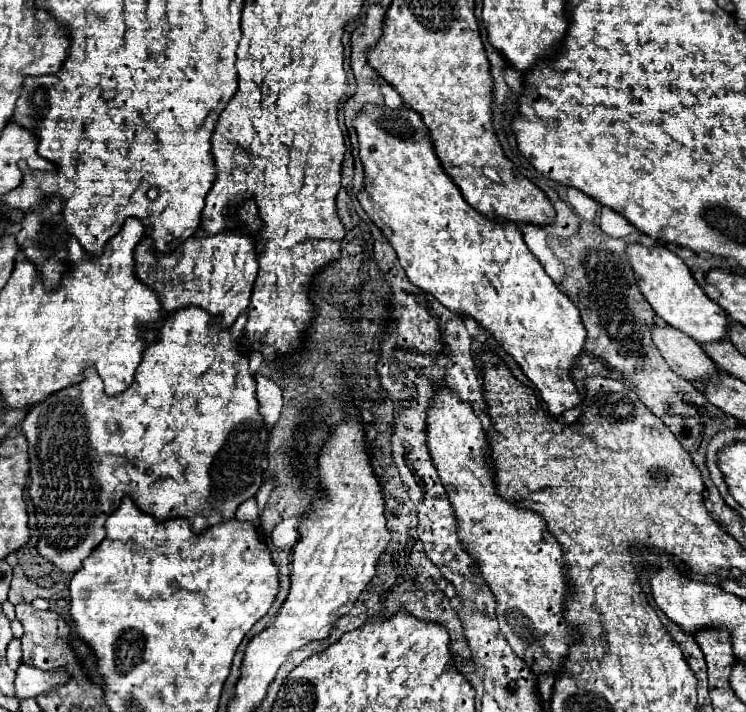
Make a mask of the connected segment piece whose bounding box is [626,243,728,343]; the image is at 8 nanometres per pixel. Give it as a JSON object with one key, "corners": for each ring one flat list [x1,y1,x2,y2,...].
{"corners":[[630,243,626,247,626,255,638,277,636,283,640,293,650,303,654,313,660,315,668,325,680,329,698,343,712,343,726,337,728,321,724,309,706,297,706,293,694,281,690,269,680,257,670,253,664,245,646,247,642,243]]}

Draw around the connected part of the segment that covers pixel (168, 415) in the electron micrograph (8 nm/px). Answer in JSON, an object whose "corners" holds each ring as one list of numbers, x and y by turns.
{"corners":[[186,307,178,309,176,313,168,315,164,321,164,327,158,331,158,341,150,343,144,353,142,353,142,363,136,369,134,383,120,395,116,397,106,397,104,395,104,383,102,379,94,373,94,369,86,369,84,381,62,389,48,397,46,401,34,405,26,419,22,421,22,433,26,435,28,441,28,453,30,453,30,485,28,485,28,495,34,503,34,513,36,513,36,527,38,527,38,555,56,565,62,573,76,573,82,569,82,561,100,545,104,537,104,523,106,519,118,509,122,497,130,497,142,513,152,515,158,521,168,521,168,519,188,519,190,529,194,533,204,533,206,529,234,519,236,509,242,501,250,499,256,495,256,491,262,485,262,473,266,467,266,443,268,443,268,431,264,429,264,419,258,413,258,401,256,401,256,381,248,373,248,355,246,347,240,343,240,339,230,337,228,329,220,329,218,319,210,317,204,309,196,307]]}

